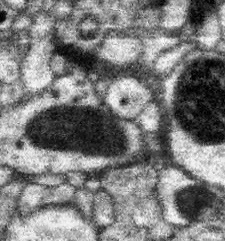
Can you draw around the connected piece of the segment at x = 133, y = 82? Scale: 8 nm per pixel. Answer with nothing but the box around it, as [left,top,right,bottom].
[104,75,153,119]

